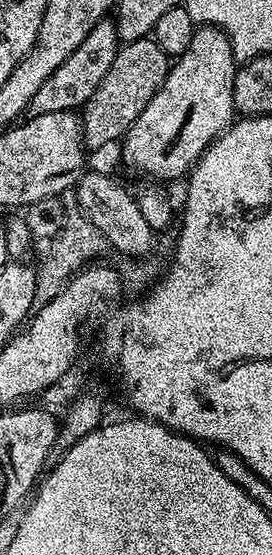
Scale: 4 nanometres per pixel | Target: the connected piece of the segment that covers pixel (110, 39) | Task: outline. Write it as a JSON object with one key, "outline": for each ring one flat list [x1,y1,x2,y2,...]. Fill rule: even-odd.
{"outline":[[107,18,96,22,92,34,64,58,64,63,53,72,48,82,36,90,36,95,32,97,32,102,28,109,30,116,39,116,40,114,56,114,57,112,74,112,81,109,82,105,96,94,96,86,100,86,100,78,108,74,108,69,112,67,112,61,116,59,120,47,118,31,114,25,113,19]]}

